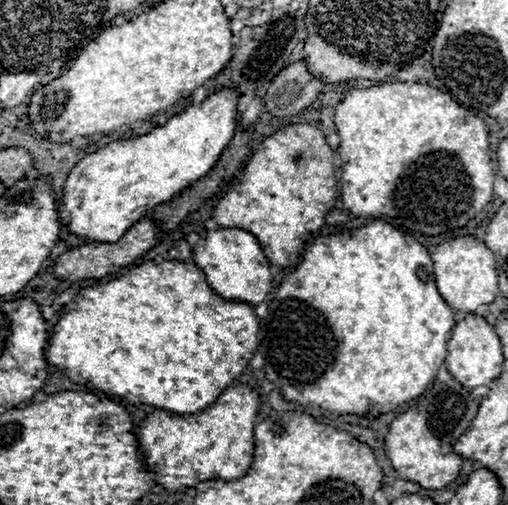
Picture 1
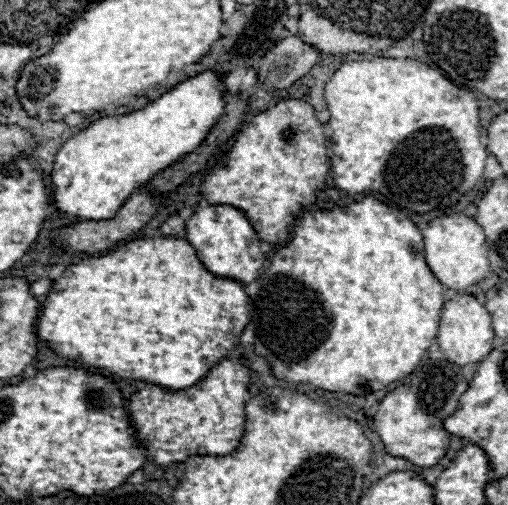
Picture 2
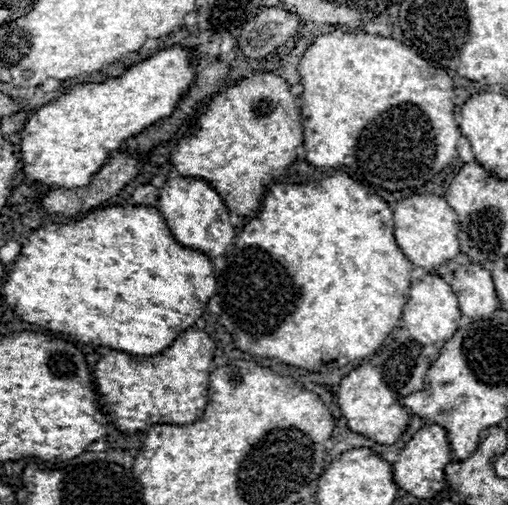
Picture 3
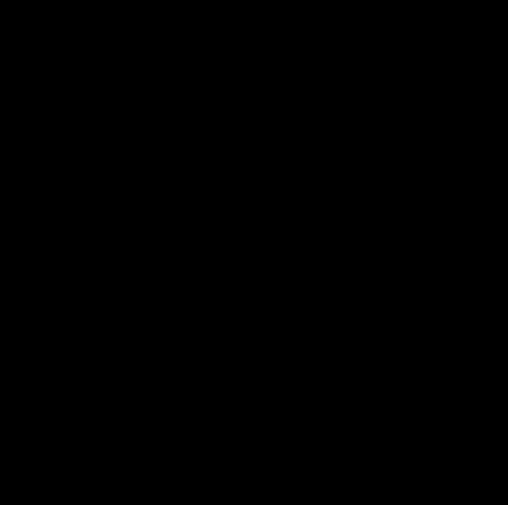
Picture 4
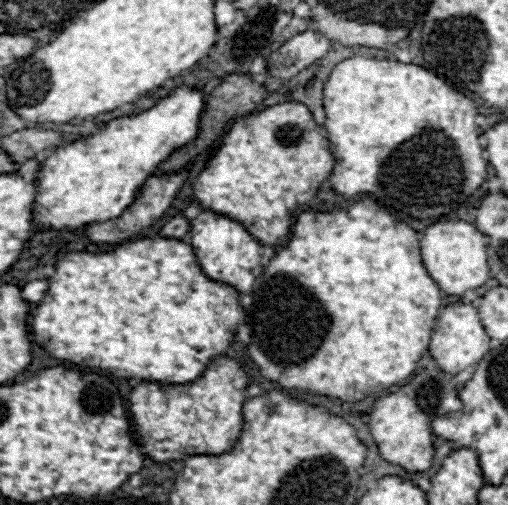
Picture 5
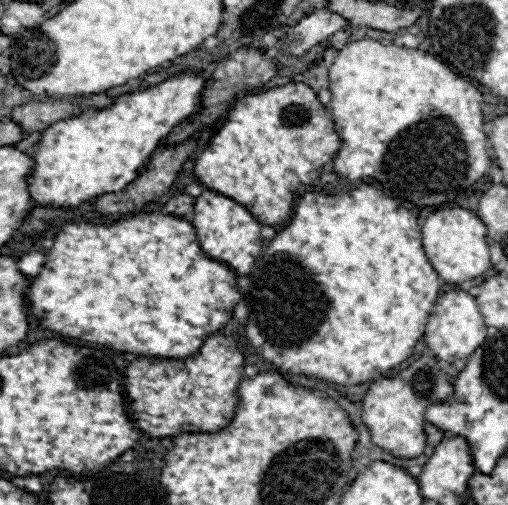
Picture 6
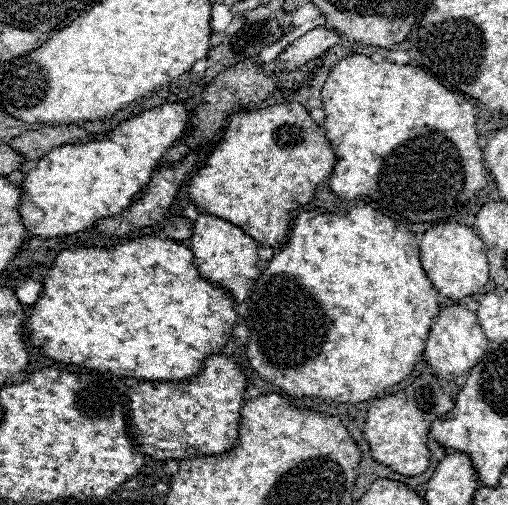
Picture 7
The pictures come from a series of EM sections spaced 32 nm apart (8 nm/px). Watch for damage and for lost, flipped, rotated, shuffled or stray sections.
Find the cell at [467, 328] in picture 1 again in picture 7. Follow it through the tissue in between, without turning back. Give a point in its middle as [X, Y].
[456, 345]

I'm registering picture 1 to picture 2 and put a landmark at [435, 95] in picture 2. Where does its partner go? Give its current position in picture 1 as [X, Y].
[443, 120]

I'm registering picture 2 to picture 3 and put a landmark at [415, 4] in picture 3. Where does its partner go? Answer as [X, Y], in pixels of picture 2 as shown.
[438, 27]

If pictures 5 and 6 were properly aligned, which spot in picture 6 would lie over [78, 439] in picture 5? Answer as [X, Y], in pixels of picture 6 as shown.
[73, 412]

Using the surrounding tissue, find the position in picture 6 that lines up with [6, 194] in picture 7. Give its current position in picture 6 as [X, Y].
[10, 165]

